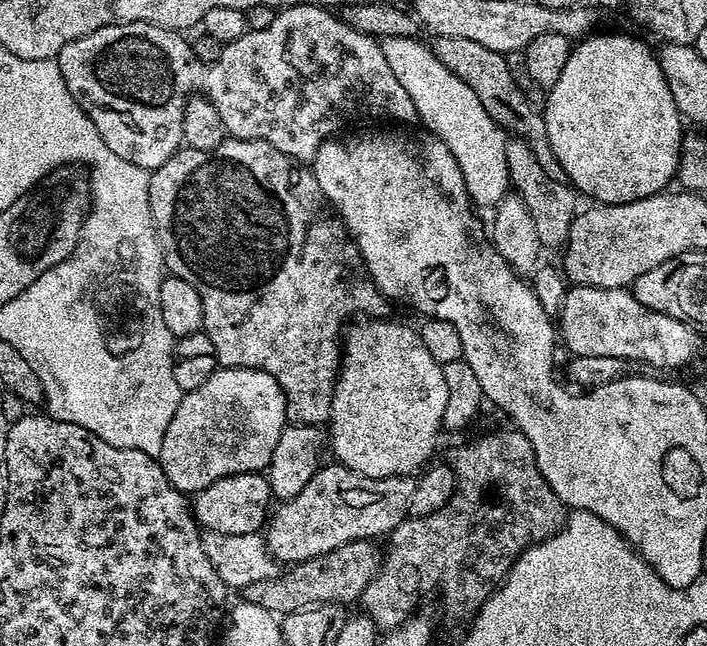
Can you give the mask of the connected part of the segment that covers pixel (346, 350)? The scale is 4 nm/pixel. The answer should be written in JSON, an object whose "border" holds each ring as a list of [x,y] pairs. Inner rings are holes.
{"border":[[[368,318],[363,322],[353,323],[342,340],[342,363],[332,403],[330,448],[336,451],[335,459],[339,463],[363,476],[375,480],[408,476],[429,463],[428,455],[436,444],[436,435],[442,432],[446,378],[442,378],[442,366],[430,358],[413,329],[411,332],[406,325],[395,324],[392,318]]]}

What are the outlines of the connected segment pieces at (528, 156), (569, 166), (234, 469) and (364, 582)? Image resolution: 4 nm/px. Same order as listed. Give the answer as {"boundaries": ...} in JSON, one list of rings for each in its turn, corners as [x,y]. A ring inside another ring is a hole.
{"boundaries":[[[[512,138],[506,143],[506,162],[508,163],[508,179],[515,195],[526,202],[526,210],[530,210],[530,218],[534,218],[534,230],[538,232],[538,238],[545,249],[563,249],[568,242],[570,226],[578,215],[575,191],[563,179],[554,181],[542,168],[542,162],[538,160],[533,145],[524,138]]],[[[604,32],[601,36],[597,34],[589,35],[581,39],[575,45],[566,62],[566,70],[562,70],[562,78],[547,93],[548,105],[542,108],[542,115],[546,122],[548,131],[549,146],[552,148],[553,158],[560,163],[560,171],[566,177],[567,183],[581,197],[589,196],[589,201],[602,204],[629,204],[635,200],[645,200],[647,196],[655,196],[657,192],[663,192],[673,183],[680,166],[680,149],[682,147],[682,131],[680,123],[682,117],[676,109],[674,98],[670,94],[670,86],[660,69],[660,62],[655,51],[651,52],[640,40],[635,40],[632,36],[623,36],[620,32]]],[[[217,367],[216,372],[198,386],[198,390],[181,395],[178,410],[164,431],[158,453],[158,463],[168,481],[179,492],[195,494],[201,492],[210,482],[243,472],[263,473],[270,462],[274,446],[284,433],[286,417],[284,415],[284,392],[276,380],[256,368]]],[[[369,539],[352,540],[334,551],[293,564],[270,579],[256,579],[240,590],[241,601],[260,606],[273,615],[285,616],[314,604],[343,604],[347,598],[357,599],[360,590],[369,584],[370,578],[377,572],[382,559],[381,549],[378,550],[373,544]]]]}

